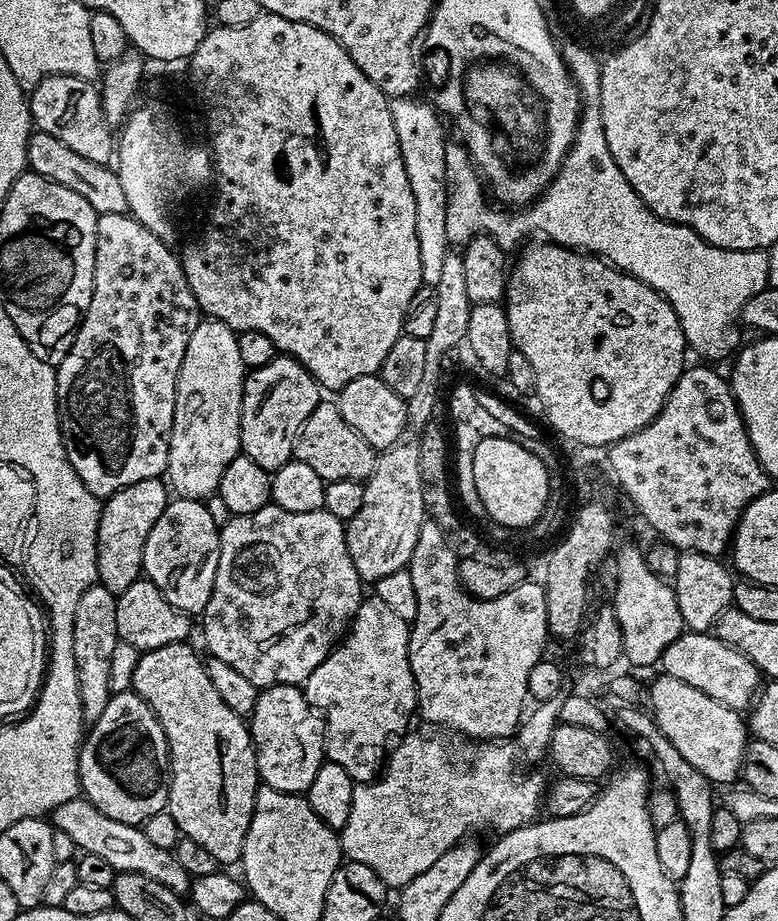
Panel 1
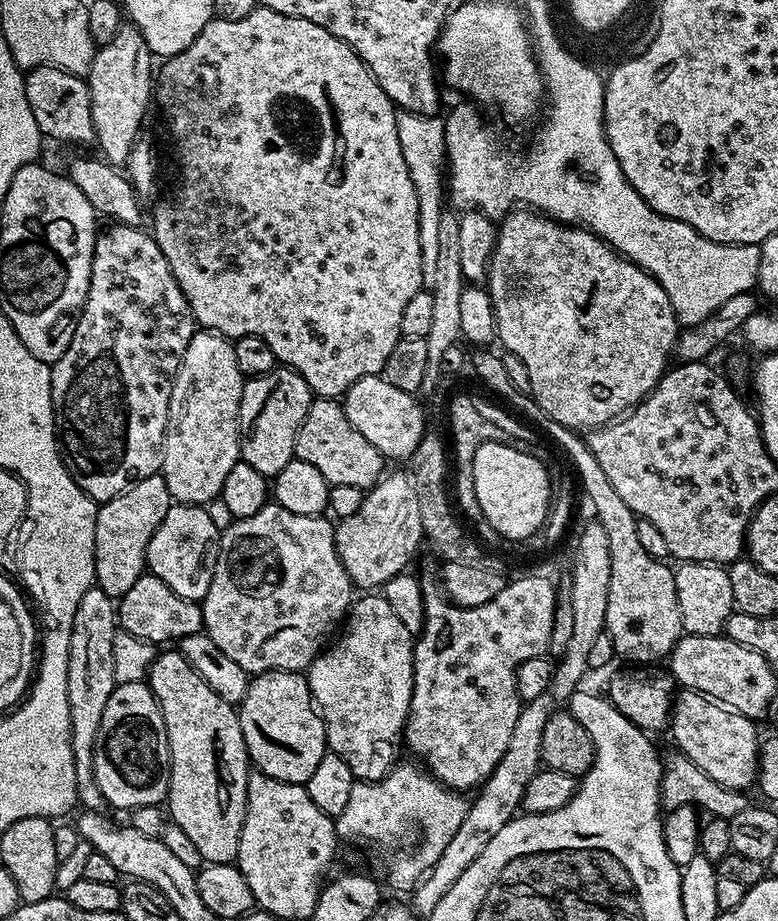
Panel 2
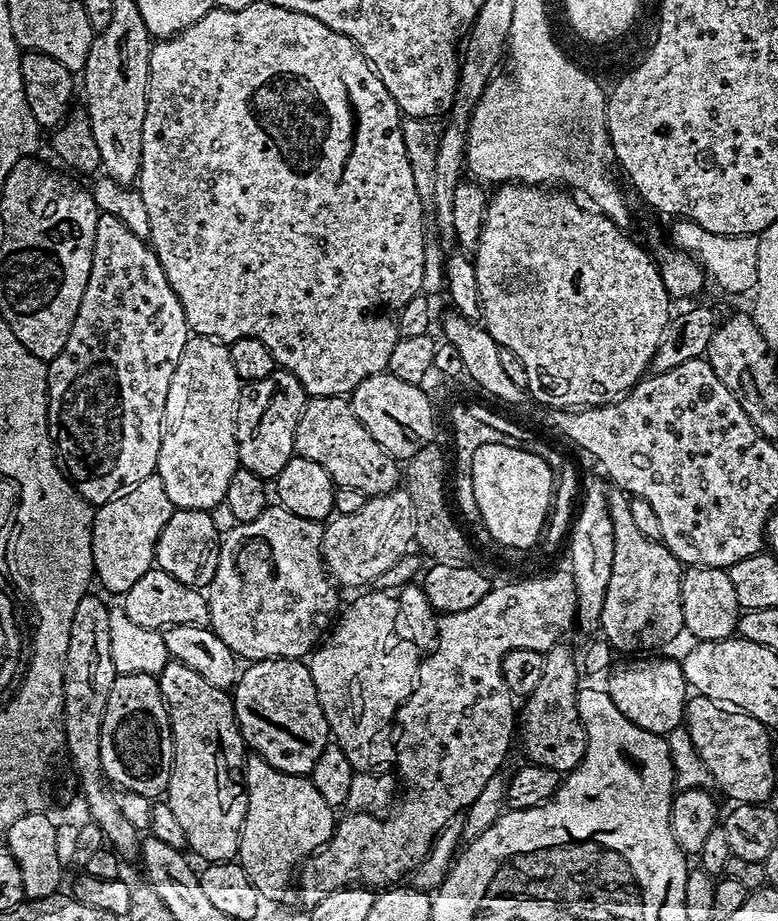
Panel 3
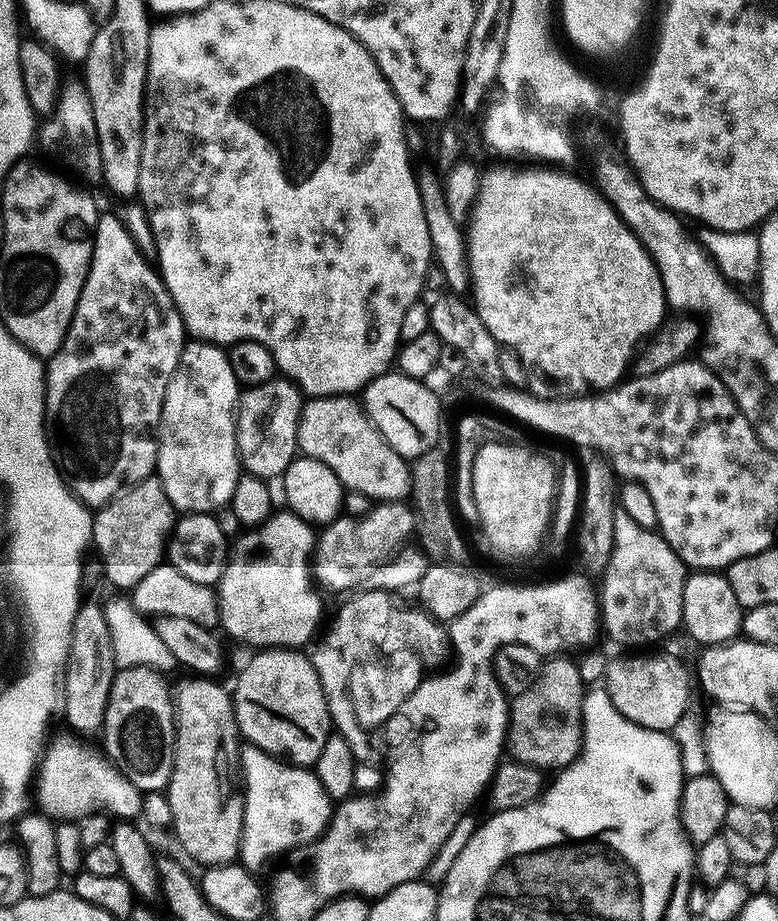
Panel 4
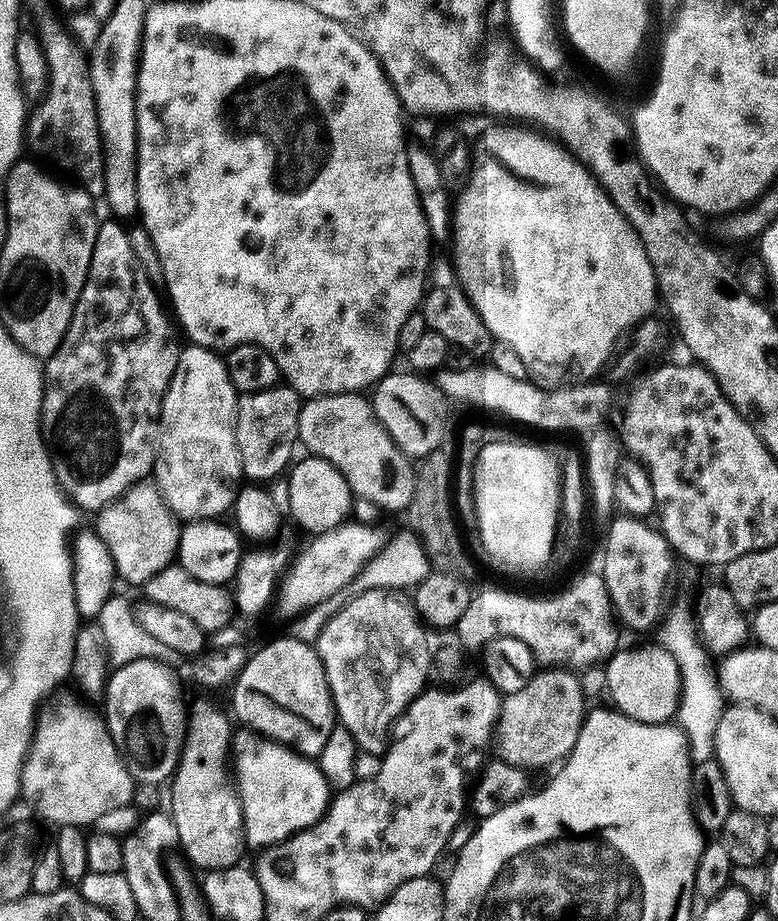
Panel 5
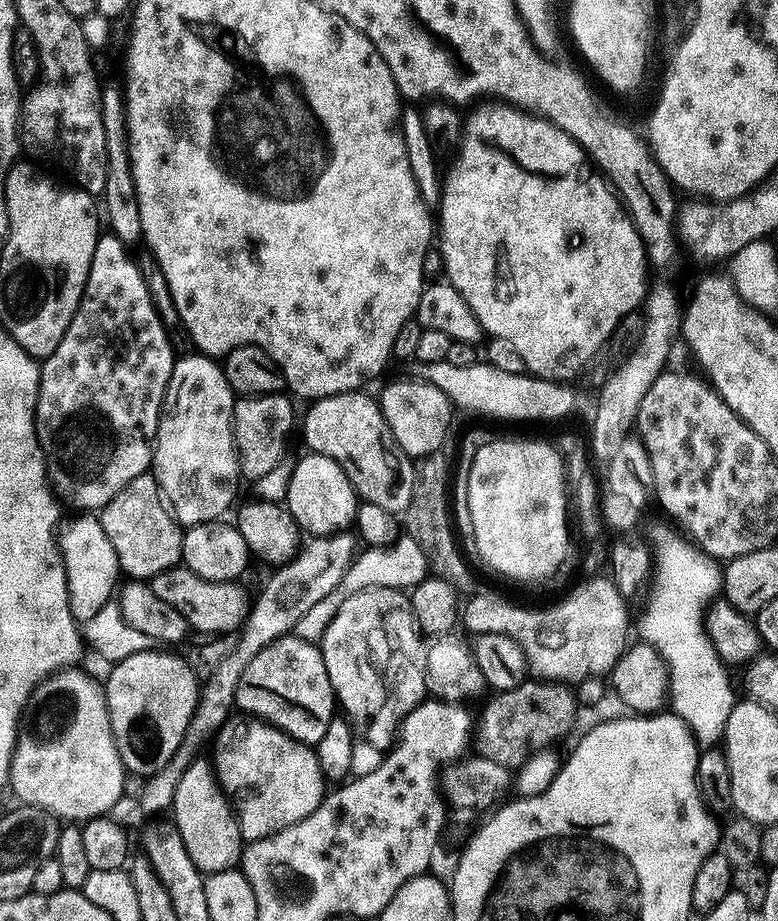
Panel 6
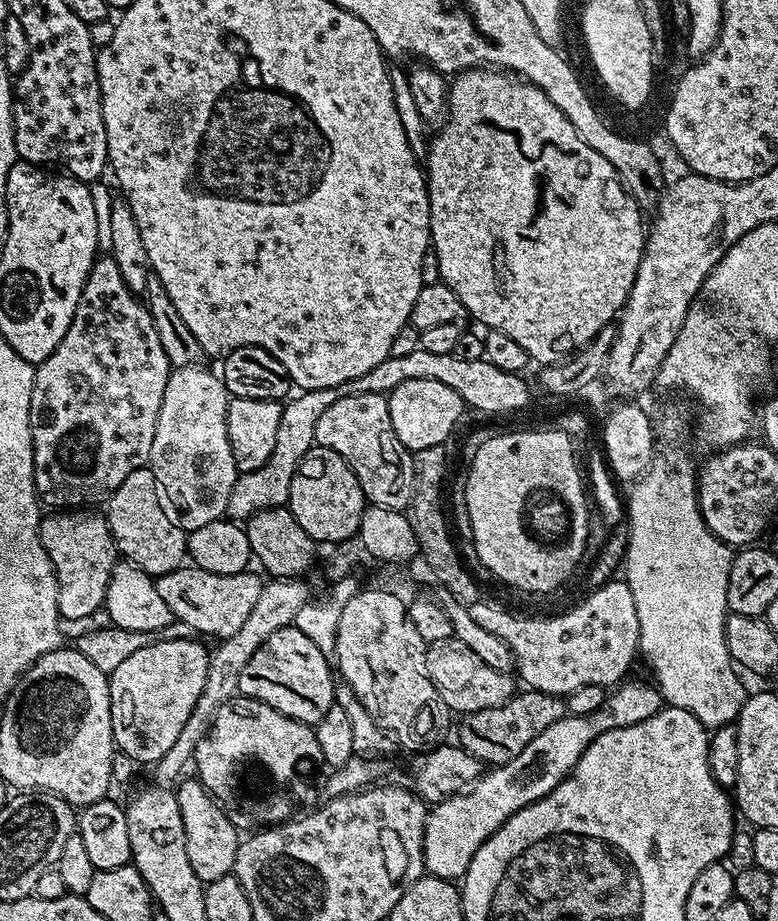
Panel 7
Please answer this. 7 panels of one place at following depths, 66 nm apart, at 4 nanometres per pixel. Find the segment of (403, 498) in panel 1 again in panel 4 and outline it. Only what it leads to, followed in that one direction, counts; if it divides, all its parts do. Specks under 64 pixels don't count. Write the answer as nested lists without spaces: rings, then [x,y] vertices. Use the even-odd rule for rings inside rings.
[[[403,501],[379,503],[361,517],[337,517],[317,537],[311,573],[314,572],[315,578],[326,588],[351,591],[363,583],[370,569],[386,560],[414,531],[415,512]]]

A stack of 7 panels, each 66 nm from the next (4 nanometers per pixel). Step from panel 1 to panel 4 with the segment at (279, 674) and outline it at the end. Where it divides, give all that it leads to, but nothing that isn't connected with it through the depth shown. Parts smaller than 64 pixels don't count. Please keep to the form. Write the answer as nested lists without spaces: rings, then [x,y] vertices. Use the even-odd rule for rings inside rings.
[[[287,510],[273,511],[264,523],[253,530],[243,533],[235,541],[234,551],[224,566],[218,585],[220,601],[219,627],[225,628],[236,640],[244,644],[253,644],[253,649],[295,648],[299,649],[312,636],[316,623],[320,620],[320,600],[310,594],[304,581],[313,548],[316,546],[317,533],[313,525],[307,524],[301,516]]]

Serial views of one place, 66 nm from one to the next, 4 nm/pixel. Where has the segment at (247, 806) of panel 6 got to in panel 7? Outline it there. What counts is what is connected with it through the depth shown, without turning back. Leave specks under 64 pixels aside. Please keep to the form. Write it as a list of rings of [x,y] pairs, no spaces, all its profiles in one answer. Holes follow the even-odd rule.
[[[237,694],[218,710],[211,733],[198,742],[194,757],[195,775],[205,786],[219,778],[228,779],[232,772],[231,763],[248,756],[258,756],[271,769],[274,778],[294,778],[300,769],[306,769],[314,758],[322,756],[322,749],[316,742],[313,725],[298,722],[274,710],[274,706],[266,706],[266,702]]]

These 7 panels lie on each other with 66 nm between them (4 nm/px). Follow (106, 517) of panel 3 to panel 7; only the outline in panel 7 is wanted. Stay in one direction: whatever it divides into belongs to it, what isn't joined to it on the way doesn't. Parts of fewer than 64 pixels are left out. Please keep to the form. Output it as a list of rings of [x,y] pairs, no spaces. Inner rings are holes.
[[[145,466],[126,474],[126,482],[112,491],[112,495],[107,497],[107,504],[106,515],[112,541],[116,544],[117,553],[127,563],[137,564],[153,578],[172,572],[185,563],[188,551],[186,533],[166,518],[151,467]]]

